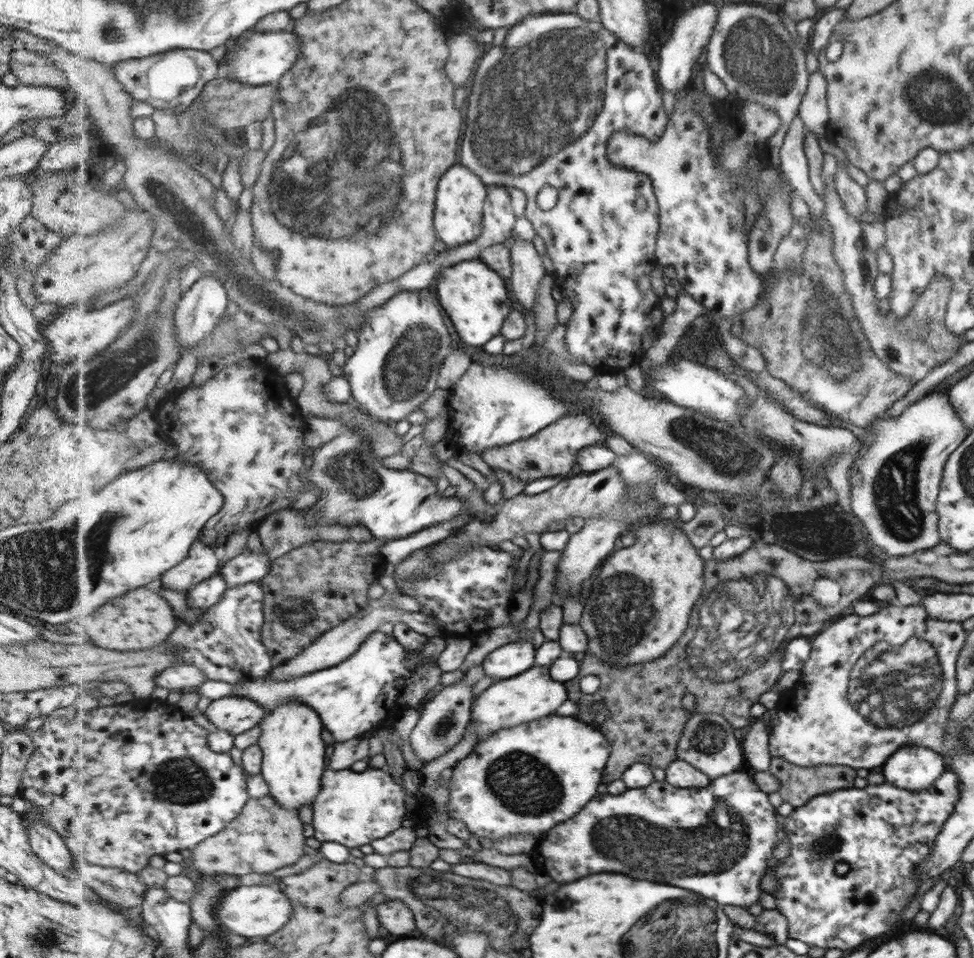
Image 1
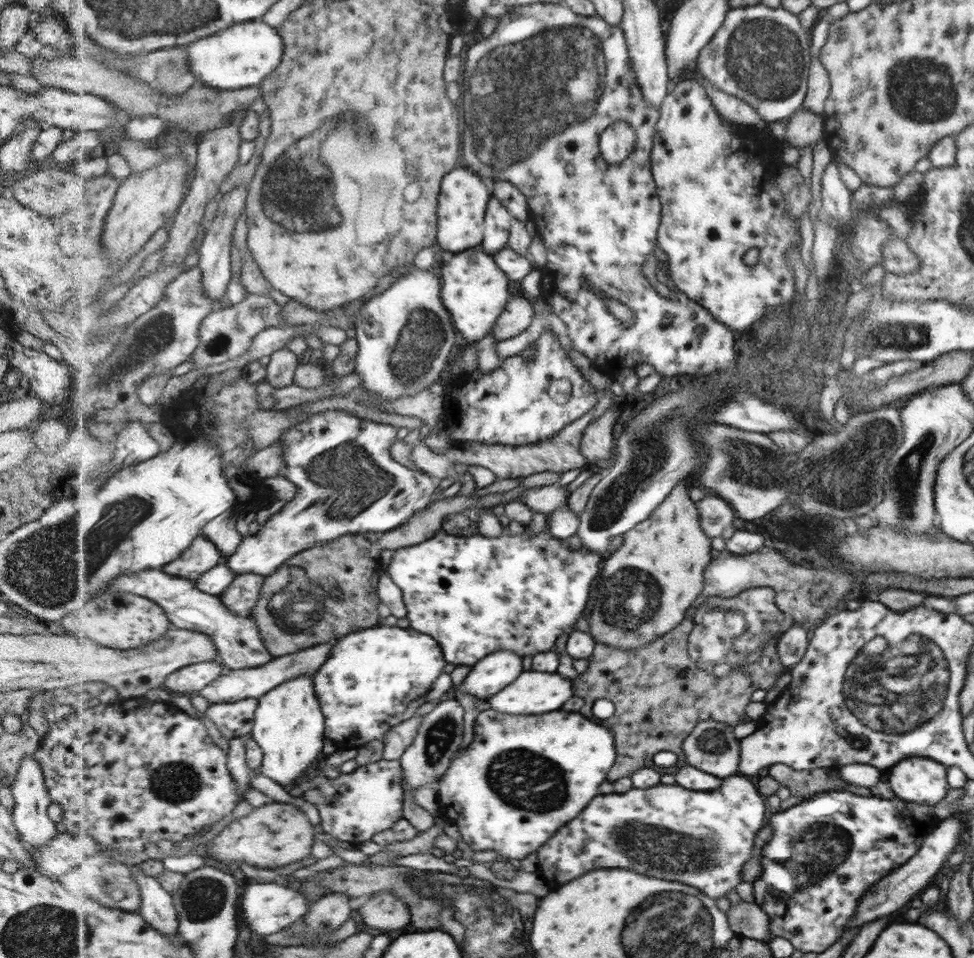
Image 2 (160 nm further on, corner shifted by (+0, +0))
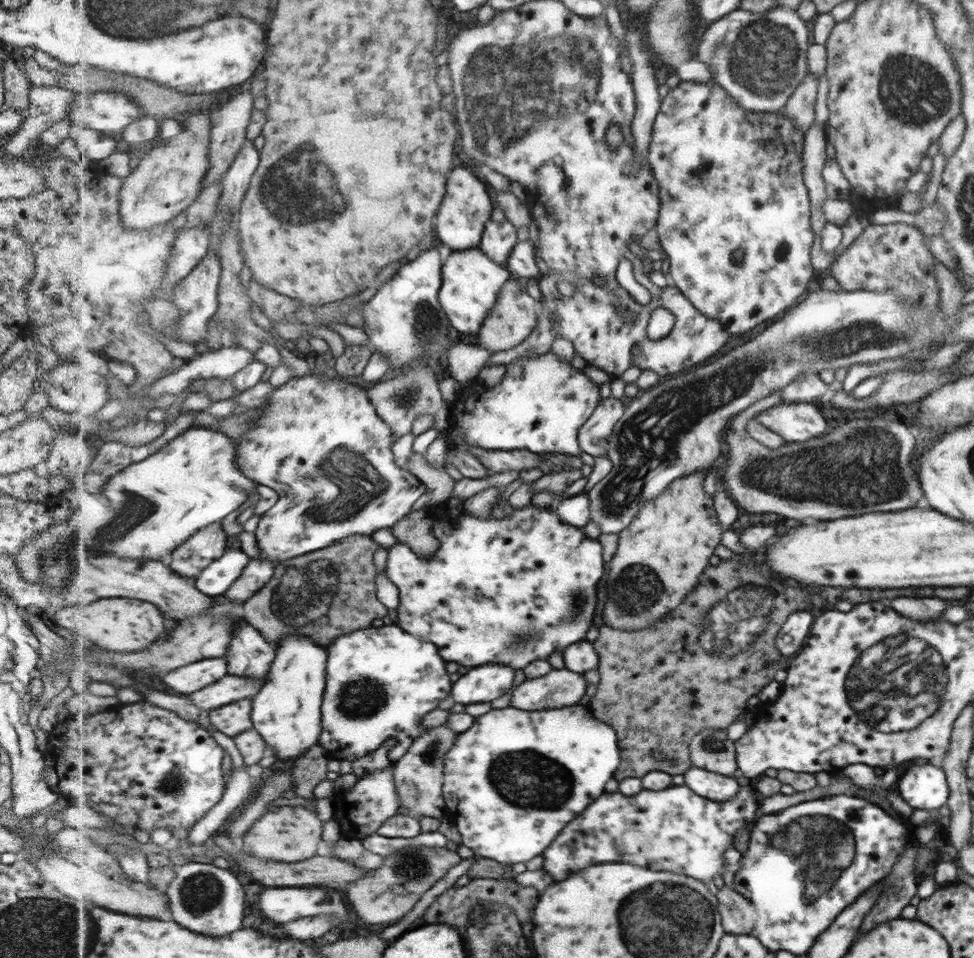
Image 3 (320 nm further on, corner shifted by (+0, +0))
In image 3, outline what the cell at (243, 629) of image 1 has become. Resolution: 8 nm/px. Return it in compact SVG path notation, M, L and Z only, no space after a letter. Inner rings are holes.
M251 558L250 564L245 567L243 574L225 595L243 605L272 580L278 563L277 560L266 561Z

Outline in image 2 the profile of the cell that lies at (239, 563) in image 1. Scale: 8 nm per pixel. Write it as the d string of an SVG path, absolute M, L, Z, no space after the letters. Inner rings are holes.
M327 410L317 414L309 415L306 419L299 421L296 425L289 427L280 434L282 440L282 456L284 467L280 470L280 475L289 479L293 484L299 487L297 496L292 498L277 514L274 514L254 535L249 535L243 539L241 546L237 549L235 555L231 555L224 559L227 564L236 572L237 575L255 573L262 574L264 577L273 574L281 565L284 565L295 556L307 552L309 549L314 549L318 545L325 545L327 542L332 543L339 540L340 537L345 537L347 534L357 535L358 533L374 532L377 535L388 533L390 530L396 529L398 526L404 525L411 520L417 513L423 513L429 505L433 504L431 501L431 494L437 491L437 478L429 475L421 470L413 470L405 466L404 463L397 462L393 458L392 445L397 441L397 434L399 430L397 427L373 422L363 418L357 418L353 412L347 410Z

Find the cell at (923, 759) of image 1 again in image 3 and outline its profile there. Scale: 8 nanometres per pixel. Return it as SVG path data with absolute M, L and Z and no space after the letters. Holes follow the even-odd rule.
M932 762L921 766L908 763L893 786L894 792L913 810L935 811L948 800L943 771Z

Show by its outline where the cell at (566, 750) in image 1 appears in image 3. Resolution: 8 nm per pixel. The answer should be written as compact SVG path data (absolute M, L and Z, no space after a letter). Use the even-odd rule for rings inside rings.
M579 703L561 710L533 710L533 712L517 710L517 708L493 710L485 716L476 717L473 726L467 732L459 734L457 744L448 754L444 777L446 815L456 824L461 834L462 844L473 850L475 856L490 858L510 866L519 862L529 862L537 856L542 856L571 820L575 820L581 812L585 812L589 804L593 804L601 796L601 792L605 794L605 786L613 778L613 774L620 769L622 758L619 733L609 723L601 722L592 713L589 704Z

